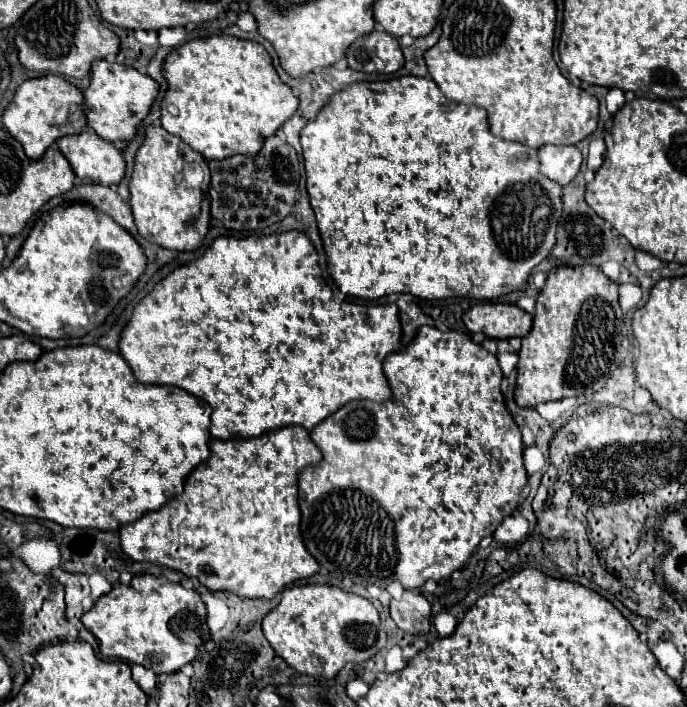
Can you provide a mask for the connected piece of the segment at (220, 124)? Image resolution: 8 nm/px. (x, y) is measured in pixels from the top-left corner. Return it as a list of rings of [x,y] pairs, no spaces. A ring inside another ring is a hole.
[[[210,35],[204,39],[192,39],[184,45],[174,47],[162,65],[162,75],[168,83],[162,99],[160,123],[172,135],[178,135],[194,151],[202,153],[204,159],[226,159],[232,155],[256,155],[262,147],[262,139],[274,135],[282,123],[298,109],[298,97],[288,85],[284,85],[272,65],[266,49],[248,39],[232,35]],[[168,107],[176,107],[176,115]]]

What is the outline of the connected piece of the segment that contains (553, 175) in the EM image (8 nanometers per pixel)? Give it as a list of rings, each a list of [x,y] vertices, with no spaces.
[[[542,145],[538,159],[544,177],[558,185],[568,185],[580,171],[582,153],[574,145]]]

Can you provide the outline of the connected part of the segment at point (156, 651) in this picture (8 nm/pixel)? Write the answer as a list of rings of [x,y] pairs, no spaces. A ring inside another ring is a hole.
[[[138,575],[128,585],[120,583],[102,595],[94,607],[82,615],[82,623],[98,639],[104,657],[138,663],[156,675],[176,673],[198,655],[206,629],[206,607],[194,589],[184,589],[164,575],[160,579]]]

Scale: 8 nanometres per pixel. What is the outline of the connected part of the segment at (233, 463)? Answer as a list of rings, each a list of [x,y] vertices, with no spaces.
[[[290,425],[290,427],[274,429],[274,431],[268,431],[268,433],[260,435],[260,437],[250,437],[250,439],[228,439],[228,441],[212,439],[210,441],[210,453],[212,453],[210,459],[206,463],[200,463],[186,477],[184,491],[180,495],[170,499],[170,503],[162,505],[160,509],[142,515],[138,521],[122,525],[122,529],[120,529],[120,547],[122,547],[122,551],[126,551],[126,555],[132,557],[134,561],[150,561],[150,563],[166,565],[170,569],[176,569],[176,571],[188,575],[188,577],[196,577],[202,585],[206,585],[212,591],[230,591],[230,593],[236,593],[240,597],[266,597],[266,599],[272,599],[286,585],[290,585],[290,583],[294,583],[298,579],[308,579],[310,575],[314,575],[318,571],[318,563],[306,551],[306,547],[302,543],[302,535],[300,535],[300,509],[298,509],[298,473],[304,467],[316,465],[322,459],[322,453],[312,443],[308,431],[298,427],[298,425]]]

